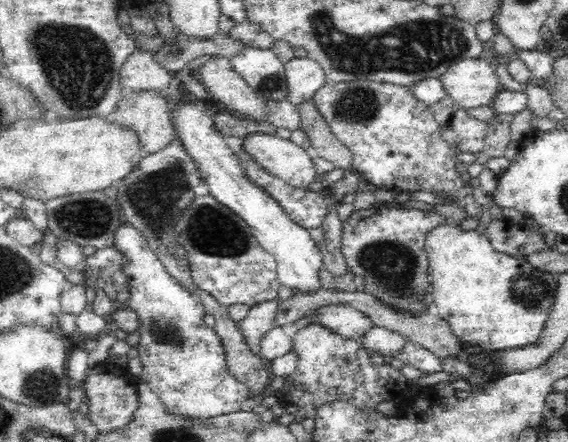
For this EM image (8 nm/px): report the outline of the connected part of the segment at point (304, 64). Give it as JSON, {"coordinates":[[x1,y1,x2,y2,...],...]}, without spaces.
{"coordinates":[[307,56,295,57,284,63,284,75,287,80,286,100,296,107,311,100,313,94,326,84,321,66]]}

